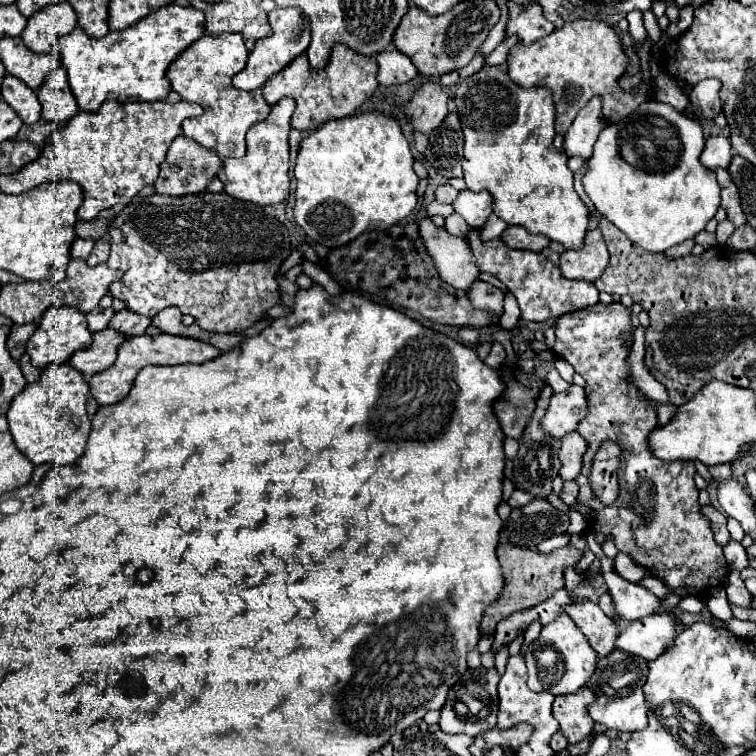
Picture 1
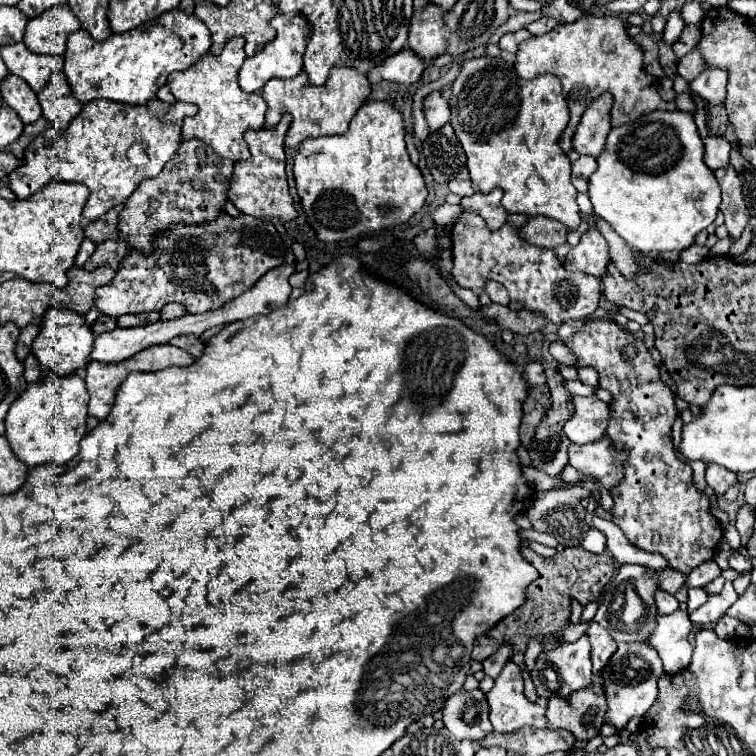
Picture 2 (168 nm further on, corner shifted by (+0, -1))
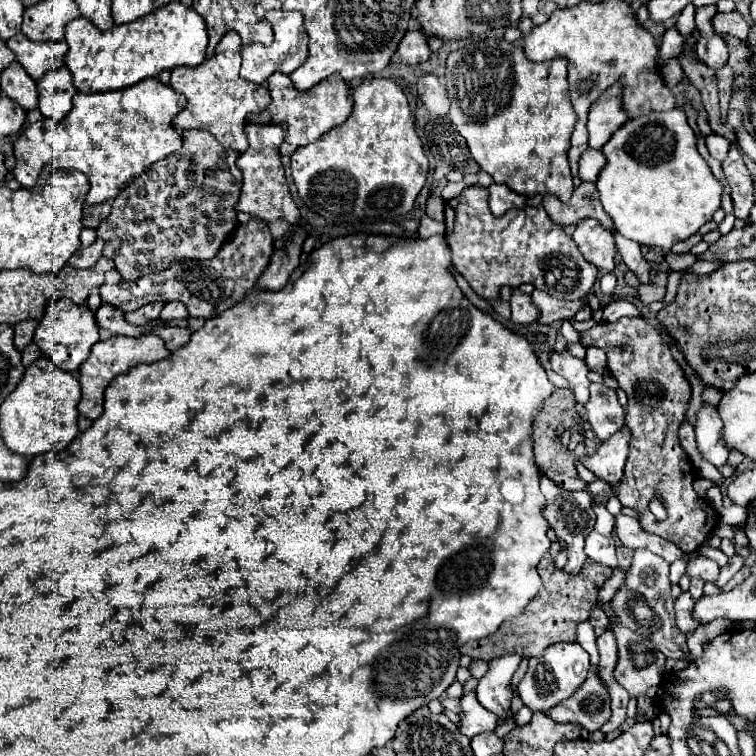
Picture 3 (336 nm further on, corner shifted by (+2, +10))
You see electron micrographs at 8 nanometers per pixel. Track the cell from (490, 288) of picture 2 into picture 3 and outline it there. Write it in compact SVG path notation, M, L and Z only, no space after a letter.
M512 288L510 308L512 308L512 322L516 322L516 324L536 324L538 308L532 304L530 296L522 294L518 288Z

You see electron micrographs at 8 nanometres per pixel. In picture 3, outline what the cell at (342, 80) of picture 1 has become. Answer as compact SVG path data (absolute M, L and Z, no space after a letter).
M274 72L268 78L268 88L272 92L272 102L260 114L260 118L268 116L264 120L270 122L270 124L276 124L276 122L286 122L288 124L286 138L284 138L284 144L280 148L282 154L292 154L298 146L306 146L306 144L318 140L324 132L332 130L334 126L340 126L344 120L348 120L348 116L352 112L352 106L354 106L352 104L352 92L350 92L352 86L342 76L330 76L330 78L322 80L320 84L312 86L308 92L300 92L292 84L288 74Z

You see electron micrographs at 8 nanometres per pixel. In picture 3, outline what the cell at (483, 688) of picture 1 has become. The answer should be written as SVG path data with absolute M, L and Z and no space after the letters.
M464 692L460 698L460 732L468 738L474 738L480 732L492 730L492 724L498 724L498 716L488 712L476 700L476 692Z

